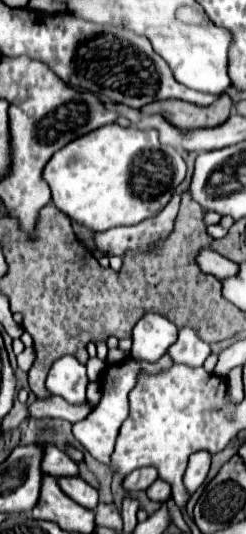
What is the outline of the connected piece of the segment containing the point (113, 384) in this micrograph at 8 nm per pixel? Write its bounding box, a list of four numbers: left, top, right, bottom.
[73,354,173,466]

